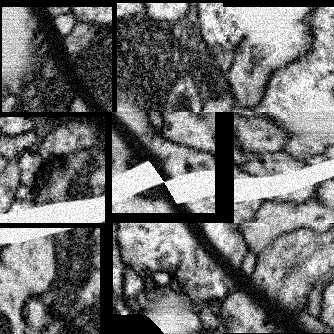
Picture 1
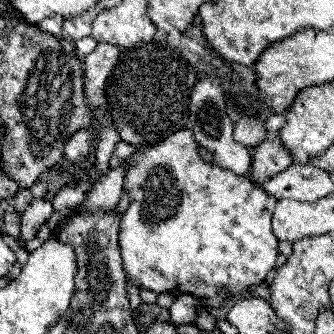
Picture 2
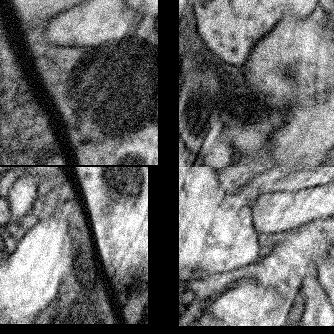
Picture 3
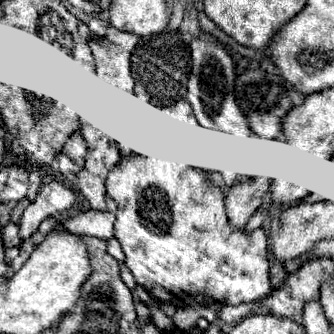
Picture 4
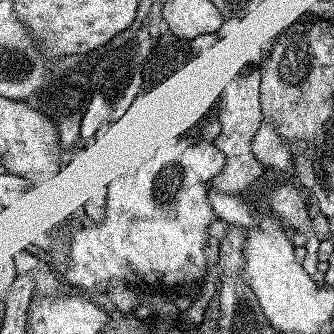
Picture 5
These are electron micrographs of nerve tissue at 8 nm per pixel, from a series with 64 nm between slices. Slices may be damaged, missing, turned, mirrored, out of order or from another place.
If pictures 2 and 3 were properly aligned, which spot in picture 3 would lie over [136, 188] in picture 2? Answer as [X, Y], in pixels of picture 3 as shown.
[93, 178]

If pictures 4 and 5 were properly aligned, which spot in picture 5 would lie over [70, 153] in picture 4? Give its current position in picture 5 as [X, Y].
[272, 148]

